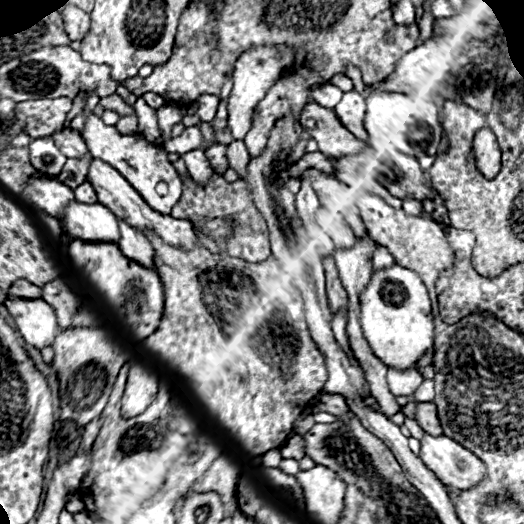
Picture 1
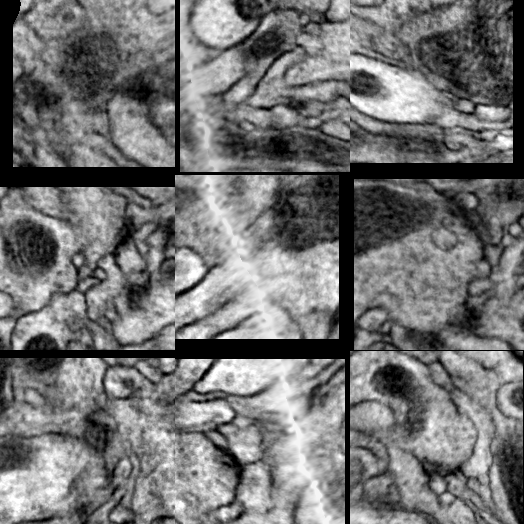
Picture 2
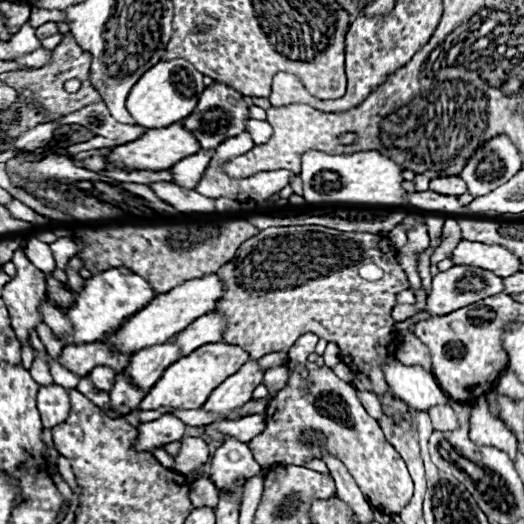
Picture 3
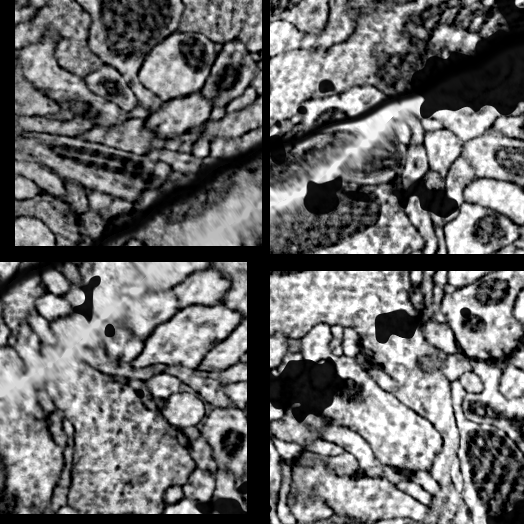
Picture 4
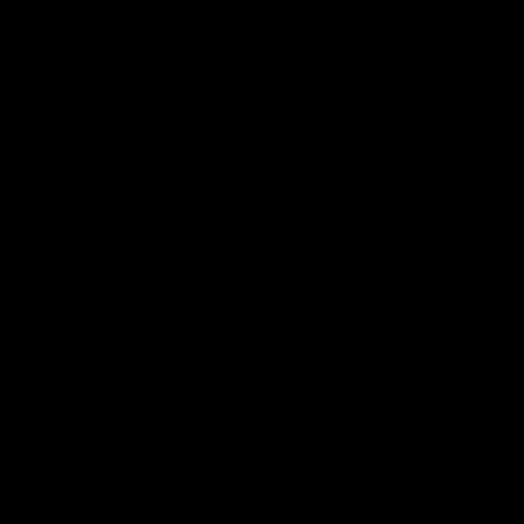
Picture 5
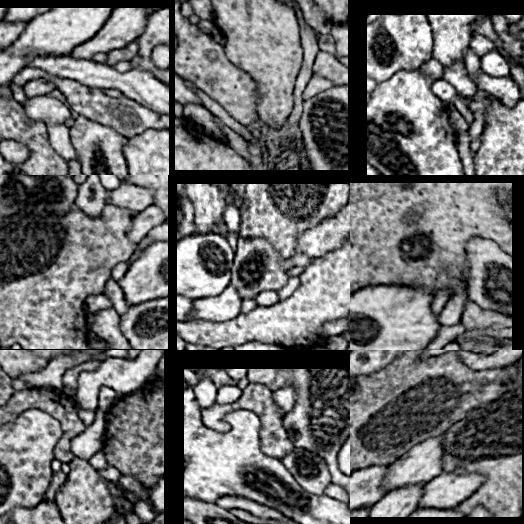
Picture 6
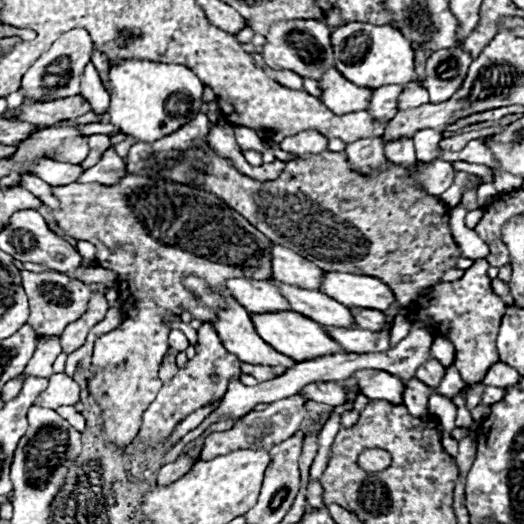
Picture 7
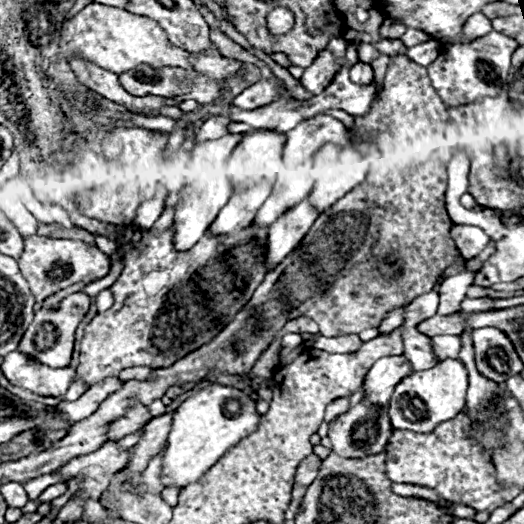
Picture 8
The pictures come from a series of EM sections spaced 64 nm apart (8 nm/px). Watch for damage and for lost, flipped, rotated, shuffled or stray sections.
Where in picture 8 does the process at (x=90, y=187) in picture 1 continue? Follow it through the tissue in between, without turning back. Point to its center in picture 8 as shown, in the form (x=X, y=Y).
(x=362, y=73)

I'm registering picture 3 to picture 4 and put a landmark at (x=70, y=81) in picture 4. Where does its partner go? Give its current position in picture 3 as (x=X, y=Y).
(x=53, y=113)

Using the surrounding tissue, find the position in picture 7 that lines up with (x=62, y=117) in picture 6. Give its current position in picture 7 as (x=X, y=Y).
(x=316, y=428)

